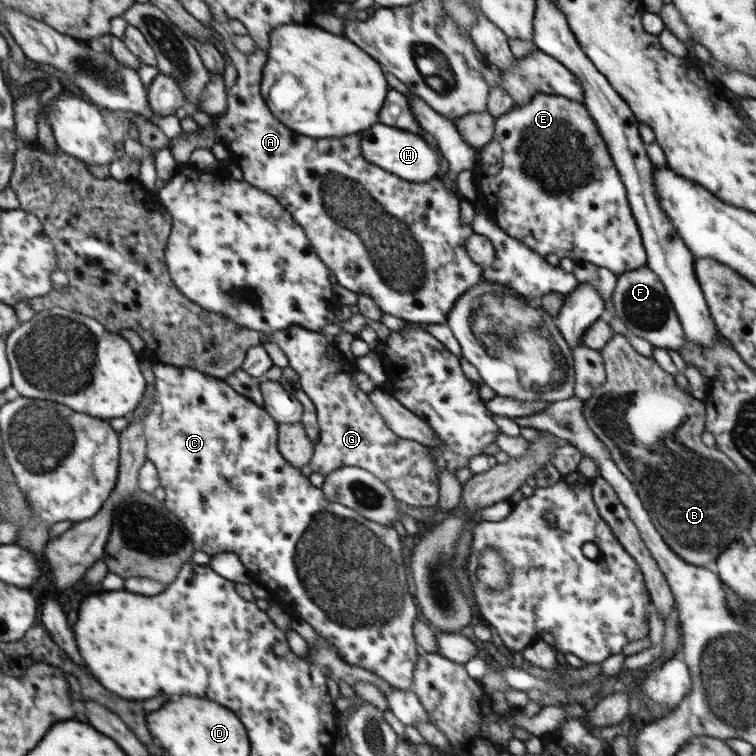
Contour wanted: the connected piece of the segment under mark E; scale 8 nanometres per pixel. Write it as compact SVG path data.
M538 93L524 106L514 106L502 116L495 117L495 131L492 140L479 149L481 158L474 171L475 185L478 190L478 199L492 212L502 231L506 231L511 238L526 244L530 250L542 257L556 254L559 259L563 257L576 260L576 262L588 262L602 268L608 268L617 276L640 267L647 267L647 255L643 246L640 231L631 211L625 184L620 178L618 169L607 149L605 140L599 132L595 120L590 116L584 103L570 100L564 96Z

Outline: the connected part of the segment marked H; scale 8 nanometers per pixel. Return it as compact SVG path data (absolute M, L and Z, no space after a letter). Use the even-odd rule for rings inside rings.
M374 124L370 130L362 132L362 156L372 164L382 167L400 178L412 182L424 182L438 177L440 168L440 151L428 145L422 136L410 131L384 124Z

